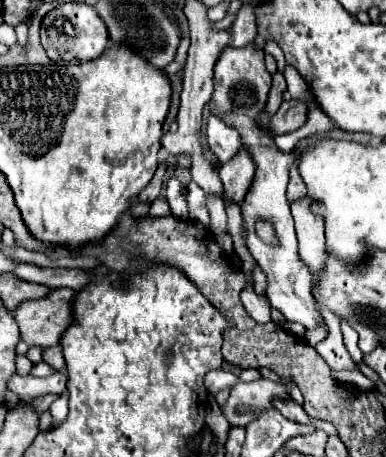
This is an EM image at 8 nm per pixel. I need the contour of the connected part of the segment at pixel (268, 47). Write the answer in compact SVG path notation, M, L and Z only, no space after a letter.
M269 40L264 46L264 52L272 55L277 61L277 67L279 71L283 71L287 65L285 56L281 48L274 41Z

